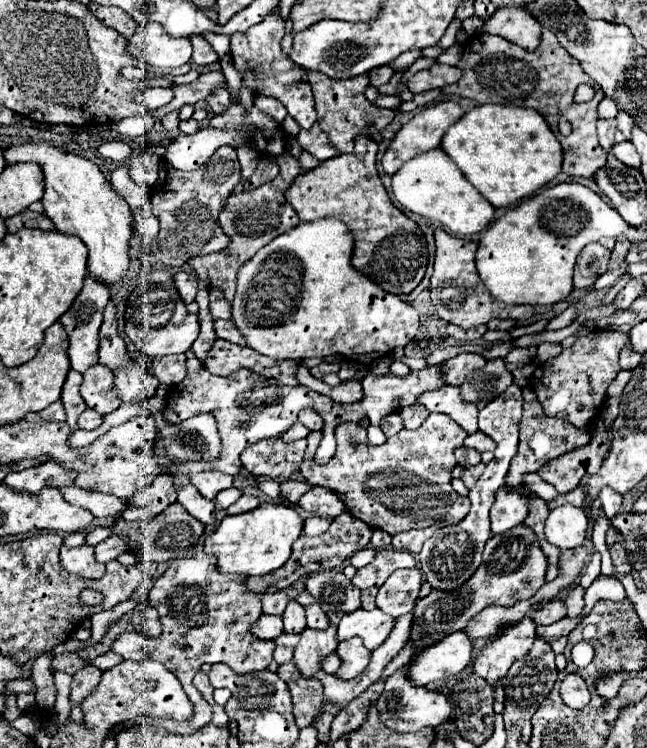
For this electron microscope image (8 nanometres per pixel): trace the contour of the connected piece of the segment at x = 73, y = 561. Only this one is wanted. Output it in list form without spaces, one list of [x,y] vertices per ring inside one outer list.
[[[81,545],[77,549],[61,549],[61,567],[67,573],[85,579],[99,579],[105,573],[105,565],[93,559],[93,547]]]

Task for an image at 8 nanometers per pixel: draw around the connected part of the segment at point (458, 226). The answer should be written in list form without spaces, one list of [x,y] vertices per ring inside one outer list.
[[[441,149],[421,153],[407,161],[391,177],[391,189],[395,199],[407,211],[439,221],[459,237],[467,237],[487,229],[495,217],[495,207],[465,179],[461,169]]]

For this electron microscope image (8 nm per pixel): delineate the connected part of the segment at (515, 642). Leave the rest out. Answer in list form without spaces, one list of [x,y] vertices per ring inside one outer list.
[[[531,617],[505,629],[495,641],[491,641],[473,663],[473,673],[483,677],[489,685],[497,685],[509,671],[509,667],[527,655],[535,639],[535,623]]]

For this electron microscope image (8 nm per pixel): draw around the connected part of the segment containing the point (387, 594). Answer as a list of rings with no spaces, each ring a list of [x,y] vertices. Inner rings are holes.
[[[399,569],[387,577],[377,595],[377,607],[395,619],[411,613],[419,589],[423,583],[423,575],[419,569]]]

